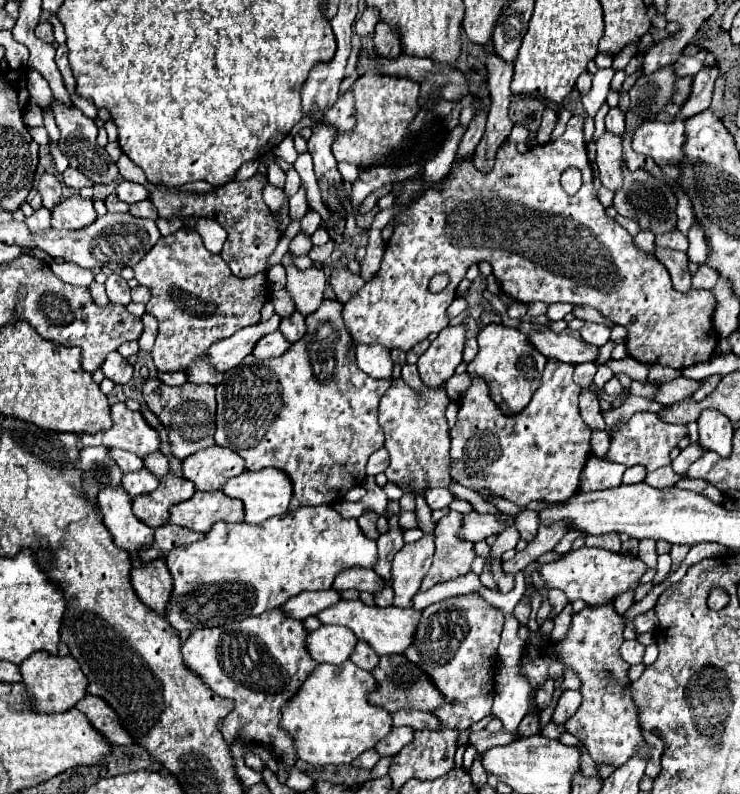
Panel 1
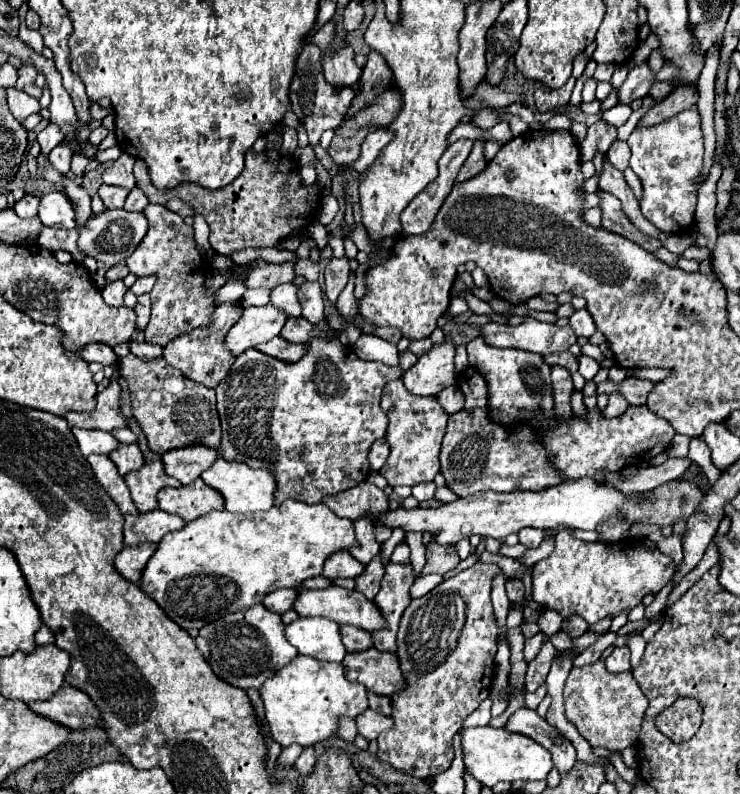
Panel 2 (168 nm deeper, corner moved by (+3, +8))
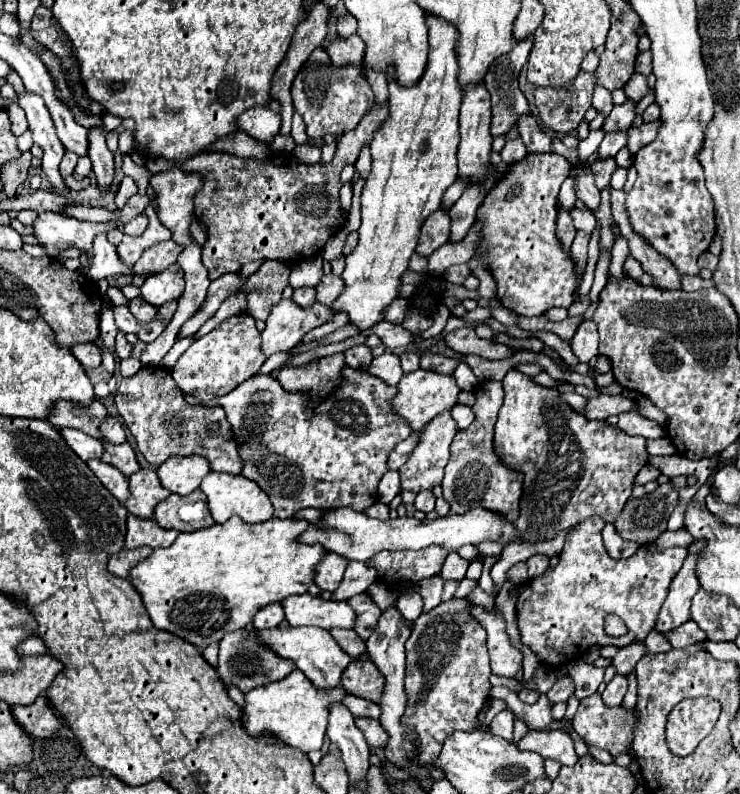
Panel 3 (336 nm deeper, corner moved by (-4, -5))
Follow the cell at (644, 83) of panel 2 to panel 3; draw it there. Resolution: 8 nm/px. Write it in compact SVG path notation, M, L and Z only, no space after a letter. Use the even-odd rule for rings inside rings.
M627 100L625 104L613 106L611 114L607 116L607 120L605 120L605 124L603 124L605 132L611 132L611 130L625 130L625 128L629 128L631 122L633 122L635 116L637 116L635 106L637 106L637 104L631 102L631 100Z

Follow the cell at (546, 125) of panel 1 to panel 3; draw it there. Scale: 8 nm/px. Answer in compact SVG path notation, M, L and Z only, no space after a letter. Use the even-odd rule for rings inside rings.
M579 72L569 90L557 88L537 88L535 104L541 122L561 134L573 132L583 120L587 108L591 106L593 88L597 86L595 74Z

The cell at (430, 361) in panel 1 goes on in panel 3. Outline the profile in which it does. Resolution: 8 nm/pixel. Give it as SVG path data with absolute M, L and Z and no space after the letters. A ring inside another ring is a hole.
M421 368L403 376L403 382L399 382L399 394L393 398L393 410L399 416L403 416L413 430L421 430L437 414L441 414L443 410L451 410L457 404L459 394L461 390L453 374L439 374L439 372Z

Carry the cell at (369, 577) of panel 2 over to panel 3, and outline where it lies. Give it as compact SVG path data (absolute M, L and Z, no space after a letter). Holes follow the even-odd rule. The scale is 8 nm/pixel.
M363 592L355 598L349 598L347 600L351 604L351 608L355 610L357 614L357 624L355 624L355 632L361 636L361 638L369 638L369 634L375 630L377 626L377 620L381 616L381 610L379 606L373 602L371 594L369 592Z

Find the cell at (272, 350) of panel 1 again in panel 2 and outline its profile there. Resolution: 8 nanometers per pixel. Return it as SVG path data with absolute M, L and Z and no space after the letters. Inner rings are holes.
M274 337L272 341L258 345L256 349L274 357L274 359L280 359L280 361L286 361L286 363L296 363L306 355L308 345L306 343L288 343L282 337Z

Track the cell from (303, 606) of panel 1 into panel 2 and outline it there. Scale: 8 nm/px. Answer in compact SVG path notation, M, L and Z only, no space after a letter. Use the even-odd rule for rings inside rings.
M276 589L274 593L268 593L262 601L262 605L268 609L268 611L274 611L274 613L284 613L288 609L292 609L292 601L296 597L296 589Z

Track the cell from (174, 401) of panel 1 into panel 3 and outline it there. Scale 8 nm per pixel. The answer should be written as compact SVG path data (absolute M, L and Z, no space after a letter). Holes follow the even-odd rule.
M143 366L139 374L123 378L115 394L115 406L149 464L161 466L171 456L197 454L207 458L211 462L211 470L215 472L241 474L243 462L237 454L233 430L223 408L189 404L185 394L171 378L171 372L163 366Z

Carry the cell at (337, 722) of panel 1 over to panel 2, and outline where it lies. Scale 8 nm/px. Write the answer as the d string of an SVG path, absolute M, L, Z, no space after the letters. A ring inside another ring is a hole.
M298 655L270 681L266 681L260 689L260 697L264 703L266 721L272 729L272 739L282 747L292 743L302 747L316 745L336 735L340 715L356 719L368 709L368 691L364 685L348 681L340 663L322 663L306 655Z

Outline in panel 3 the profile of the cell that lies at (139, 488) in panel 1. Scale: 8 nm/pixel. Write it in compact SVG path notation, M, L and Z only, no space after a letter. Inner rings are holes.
M105 442L105 454L101 456L101 460L111 464L111 466L115 466L117 470L121 470L127 478L141 470L141 466L139 466L139 462L135 458L135 452L133 452L129 442L119 444L119 446Z

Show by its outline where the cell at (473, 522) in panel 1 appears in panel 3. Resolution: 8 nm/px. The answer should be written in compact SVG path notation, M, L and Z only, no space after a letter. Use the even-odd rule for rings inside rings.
M335 508L327 510L321 524L309 526L301 536L301 542L305 544L321 544L325 550L341 554L347 560L371 560L381 550L421 550L425 546L437 544L445 548L447 552L457 552L459 548L471 544L479 546L483 540L497 542L501 546L507 546L511 542L521 542L519 532L515 530L515 524L509 522L503 514L487 510L487 508L475 508L467 514L447 514L443 518L423 518L417 520L413 516L403 516L395 520L375 520L369 518L363 512L355 512L351 508Z

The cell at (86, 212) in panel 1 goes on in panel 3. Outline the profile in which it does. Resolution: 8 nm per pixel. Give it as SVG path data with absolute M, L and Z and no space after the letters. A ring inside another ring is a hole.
M43 212L37 216L35 224L37 242L47 250L47 256L55 258L61 250L75 246L89 254L87 266L81 266L82 272L88 272L93 261L93 241L95 234L107 232L109 224L93 224L93 222L79 222L71 216L59 212Z

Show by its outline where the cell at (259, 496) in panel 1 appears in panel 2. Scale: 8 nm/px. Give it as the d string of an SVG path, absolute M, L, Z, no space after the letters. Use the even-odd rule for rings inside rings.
M222 455L206 469L202 475L204 483L216 489L224 499L224 509L230 513L254 513L254 511L268 511L272 507L272 493L276 489L276 481L272 481L272 473L266 469L250 469L244 463L226 461Z

